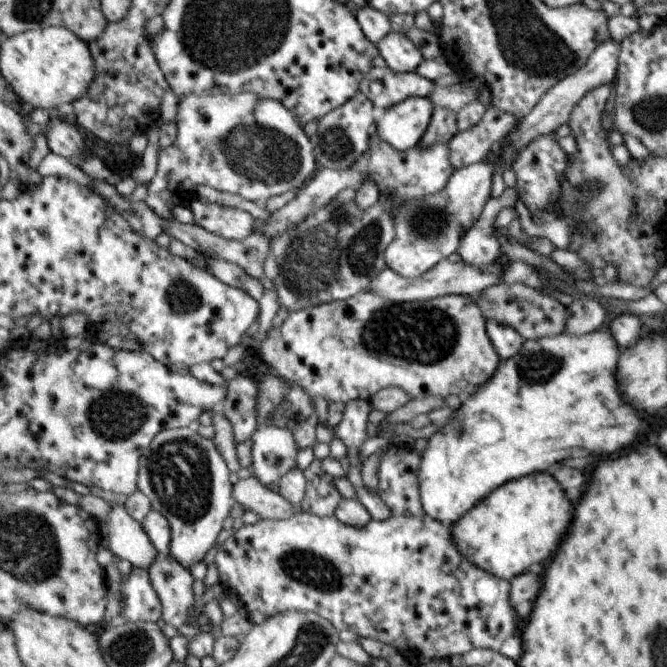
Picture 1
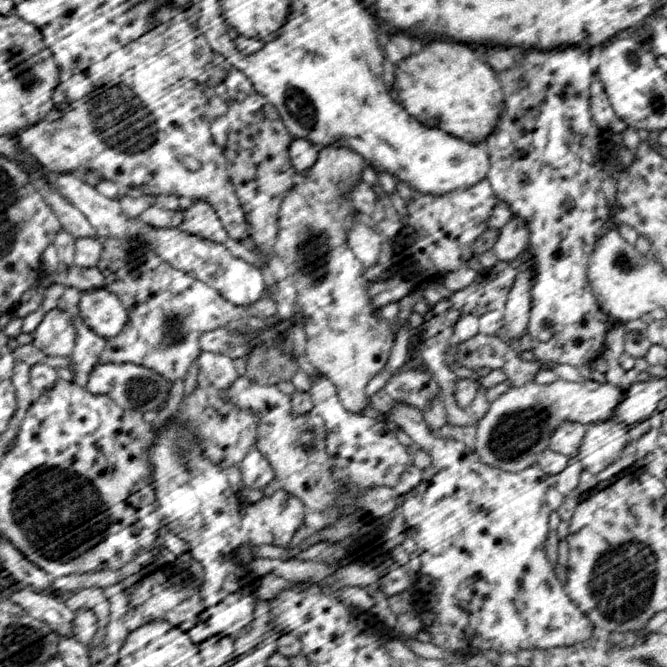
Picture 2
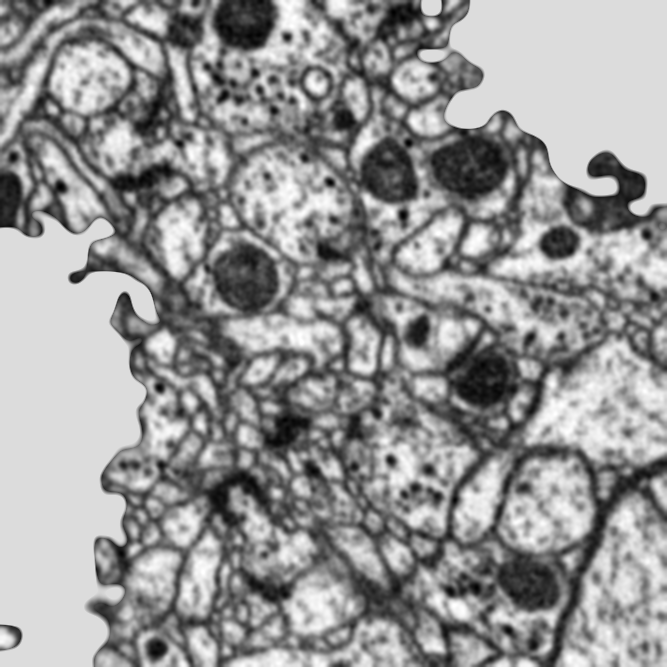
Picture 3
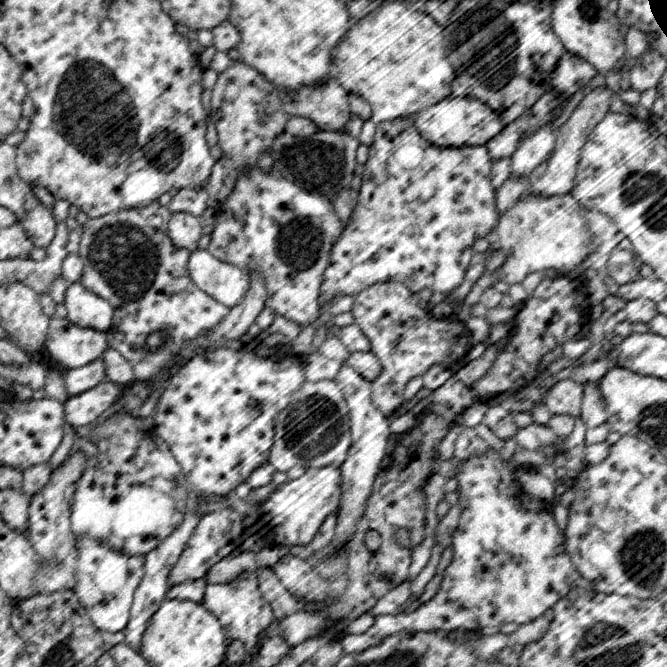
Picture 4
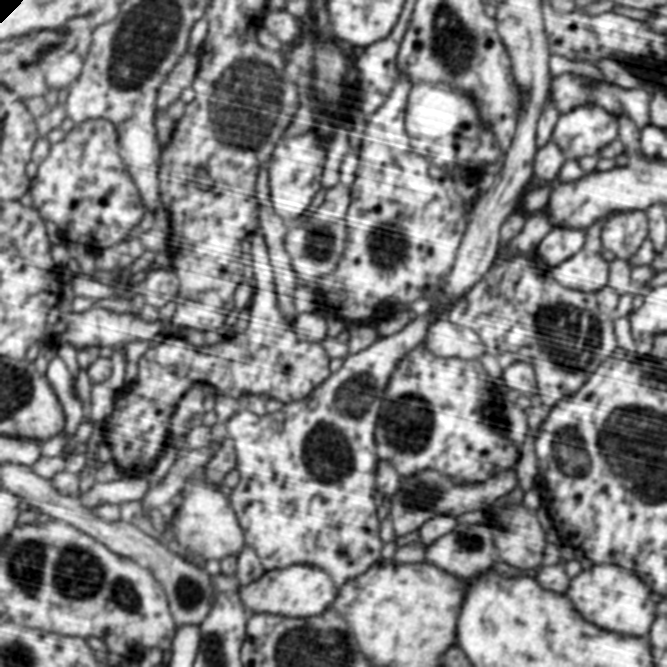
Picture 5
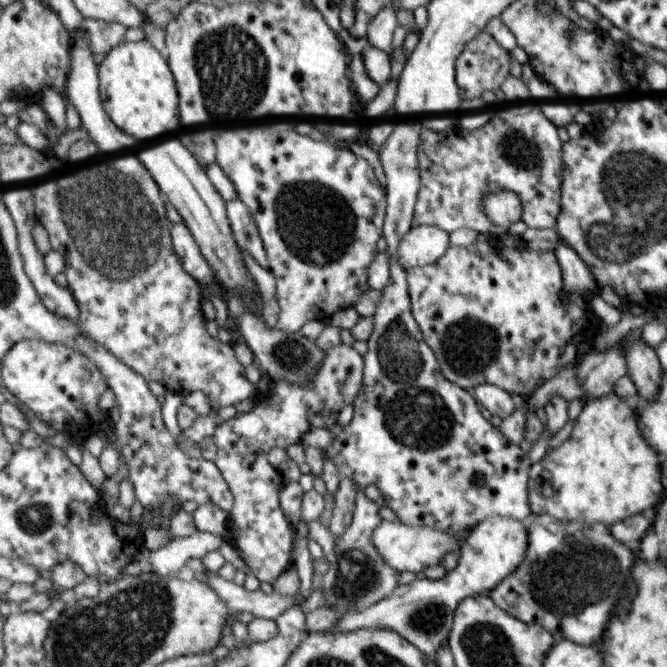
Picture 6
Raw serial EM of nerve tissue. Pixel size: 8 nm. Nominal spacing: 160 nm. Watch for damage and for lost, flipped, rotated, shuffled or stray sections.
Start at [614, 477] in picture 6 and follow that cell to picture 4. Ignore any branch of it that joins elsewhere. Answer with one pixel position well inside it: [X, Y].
[396, 57]

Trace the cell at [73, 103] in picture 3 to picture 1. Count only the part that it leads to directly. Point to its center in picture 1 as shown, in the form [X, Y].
[48, 68]

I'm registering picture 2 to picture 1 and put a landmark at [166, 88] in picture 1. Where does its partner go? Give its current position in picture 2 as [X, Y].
[147, 565]

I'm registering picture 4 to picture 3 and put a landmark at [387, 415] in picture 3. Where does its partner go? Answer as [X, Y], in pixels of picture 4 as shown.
[389, 253]

